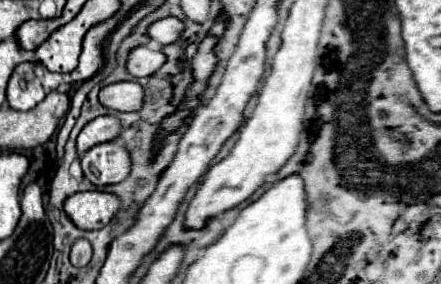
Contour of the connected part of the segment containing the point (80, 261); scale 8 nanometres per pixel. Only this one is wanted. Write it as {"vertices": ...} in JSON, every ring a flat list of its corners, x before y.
{"vertices":[[81,238,81,240,77,240,77,242,71,246,71,264,77,266,77,268,87,266,89,260,91,260,91,254,93,254,91,244,89,244,85,238]]}

